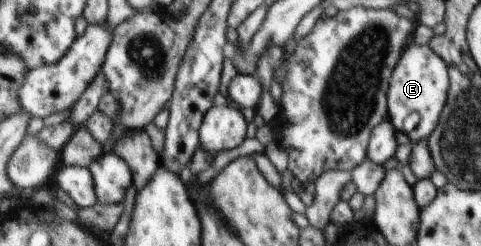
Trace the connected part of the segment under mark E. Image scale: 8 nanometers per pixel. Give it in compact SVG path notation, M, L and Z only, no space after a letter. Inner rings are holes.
M411 39L403 50L389 80L387 109L390 122L398 132L407 134L413 144L420 140L428 140L446 106L449 86L448 67L442 57L439 57L428 43L418 44ZM414 112L420 114L420 122L416 124L413 131L406 132L404 120Z

